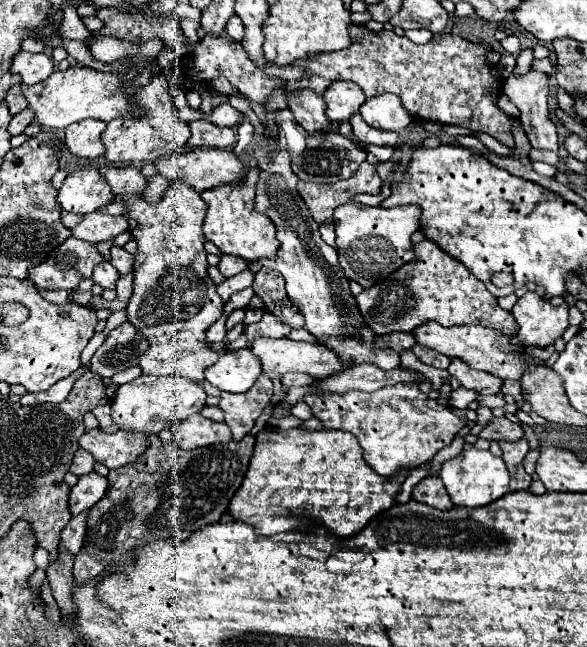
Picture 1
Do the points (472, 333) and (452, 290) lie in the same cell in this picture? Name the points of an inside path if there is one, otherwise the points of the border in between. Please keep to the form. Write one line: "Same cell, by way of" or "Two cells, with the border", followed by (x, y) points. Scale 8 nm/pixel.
Two cells, with the border (424, 323), (427, 323), (428, 320), (436, 320), (437, 323), (445, 327), (479, 324), (480, 326), (501, 332), (504, 336), (511, 337)

